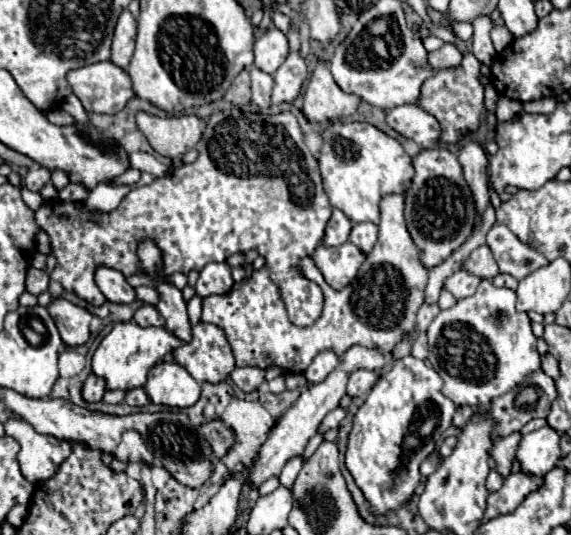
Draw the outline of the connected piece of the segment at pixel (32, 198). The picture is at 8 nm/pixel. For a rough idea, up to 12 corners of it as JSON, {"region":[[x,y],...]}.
{"region":[[22,188],[22,200],[28,208],[38,210],[42,196]]}

